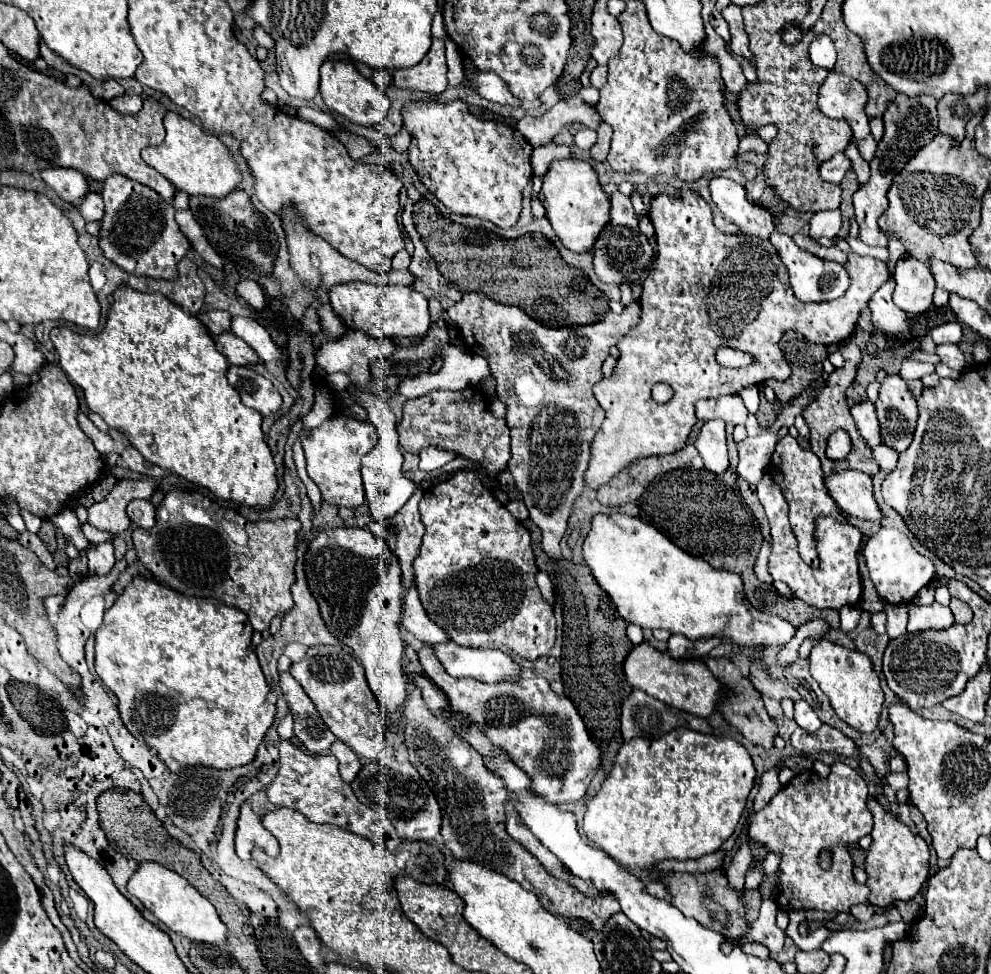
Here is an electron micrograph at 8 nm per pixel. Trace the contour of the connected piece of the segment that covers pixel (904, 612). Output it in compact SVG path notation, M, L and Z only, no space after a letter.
M886 604L884 612L888 614L886 626L888 626L890 638L898 638L907 633L908 607L906 604Z

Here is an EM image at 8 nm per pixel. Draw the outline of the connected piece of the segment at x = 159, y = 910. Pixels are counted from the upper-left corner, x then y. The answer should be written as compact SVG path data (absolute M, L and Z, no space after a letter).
M158 862L138 864L138 870L128 880L128 892L136 896L162 924L180 936L208 944L222 944L226 940L226 926L218 918L216 908L186 878Z

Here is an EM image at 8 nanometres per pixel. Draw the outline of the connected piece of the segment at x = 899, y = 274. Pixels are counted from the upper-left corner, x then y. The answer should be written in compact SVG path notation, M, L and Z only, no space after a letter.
M912 256L898 260L892 278L896 280L894 304L908 314L922 314L932 306L932 294L936 290L930 268Z

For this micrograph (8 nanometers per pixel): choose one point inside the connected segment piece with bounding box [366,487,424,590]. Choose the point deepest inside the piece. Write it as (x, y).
(403, 533)

